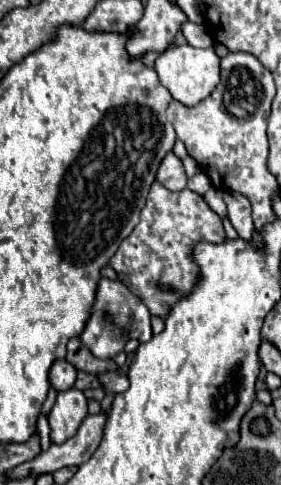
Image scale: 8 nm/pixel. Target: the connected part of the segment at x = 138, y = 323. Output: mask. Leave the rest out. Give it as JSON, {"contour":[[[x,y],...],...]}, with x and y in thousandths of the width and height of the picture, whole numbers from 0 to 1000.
{"contour":[[[359,573],[345,590],[345,610],[338,610],[338,627],[324,639],[324,656],[302,668],[288,705],[345,738],[402,738],[438,722],[452,701],[473,697],[495,705],[530,705],[537,693],[544,693],[537,689],[537,647],[523,631],[480,606],[466,606],[466,598],[423,577]]]}

